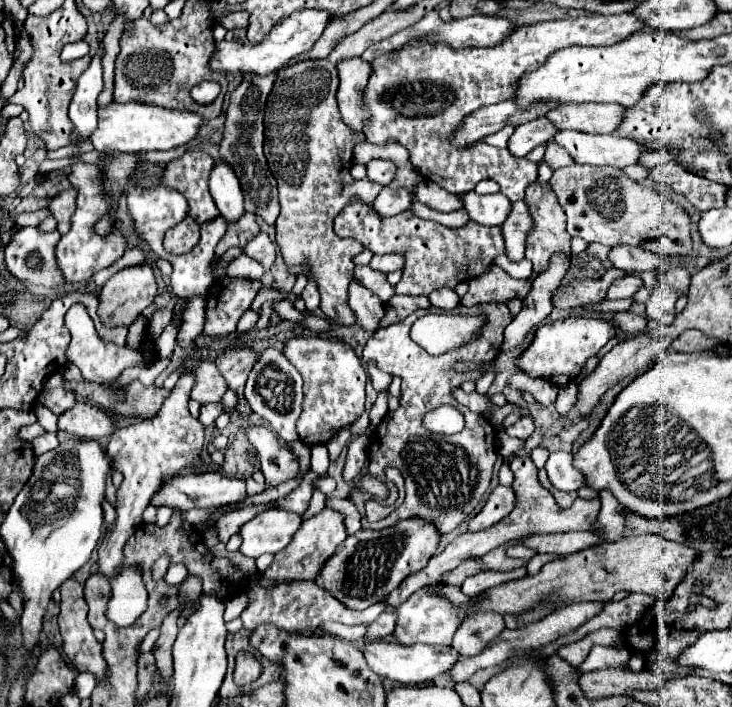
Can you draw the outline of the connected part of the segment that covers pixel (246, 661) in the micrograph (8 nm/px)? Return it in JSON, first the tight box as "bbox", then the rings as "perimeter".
{"bbox":[233,651,261,685],"perimeter":[[[245,651],[239,653],[235,659],[235,673],[233,673],[235,683],[247,685],[259,679],[259,675],[261,675],[261,661],[251,653],[245,653]]]}

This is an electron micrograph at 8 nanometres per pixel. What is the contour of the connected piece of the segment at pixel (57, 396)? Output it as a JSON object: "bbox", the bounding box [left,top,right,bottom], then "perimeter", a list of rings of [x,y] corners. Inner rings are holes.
{"bbox":[39,387,75,415],"perimeter":[[[57,387],[57,389],[43,389],[39,395],[41,403],[51,409],[55,415],[65,413],[67,409],[71,409],[75,405],[75,393],[65,389],[65,387]]]}

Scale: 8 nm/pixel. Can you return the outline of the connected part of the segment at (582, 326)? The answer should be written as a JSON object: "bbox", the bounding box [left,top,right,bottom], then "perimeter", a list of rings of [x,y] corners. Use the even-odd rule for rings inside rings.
{"bbox":[515,317,615,387],"perimeter":[[[567,317],[553,323],[545,323],[537,329],[529,349],[515,361],[515,365],[531,377],[551,381],[557,387],[567,385],[579,375],[585,361],[599,353],[599,349],[615,337],[615,327],[609,321],[591,317]]]}

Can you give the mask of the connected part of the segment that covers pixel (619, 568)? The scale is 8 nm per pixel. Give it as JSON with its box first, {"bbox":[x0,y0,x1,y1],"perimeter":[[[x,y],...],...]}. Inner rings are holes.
{"bbox":[475,535,699,613],"perimeter":[[[631,535],[621,537],[613,543],[599,543],[589,549],[565,555],[541,567],[537,575],[525,575],[517,581],[507,581],[485,591],[487,601],[475,611],[497,611],[497,613],[521,613],[531,609],[541,599],[567,601],[611,601],[617,591],[647,593],[657,599],[669,599],[687,569],[699,561],[697,551],[675,541],[665,541],[661,535]]]}

